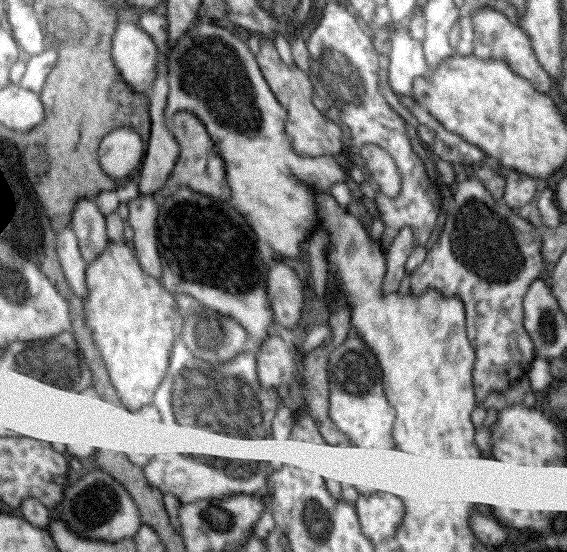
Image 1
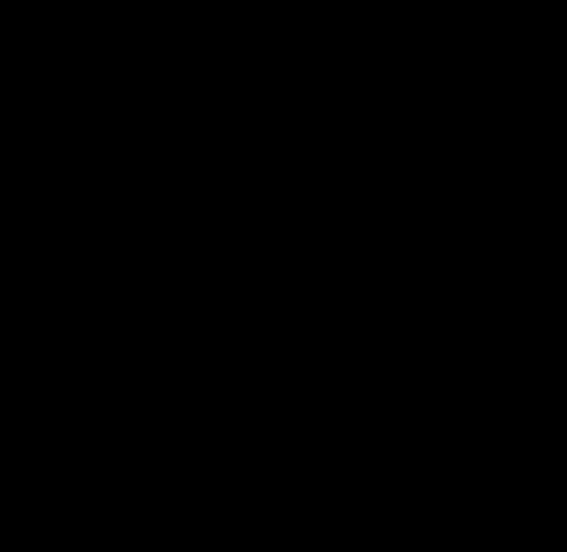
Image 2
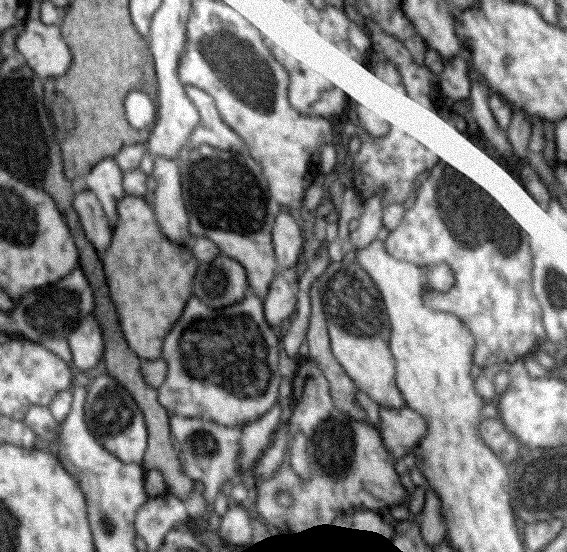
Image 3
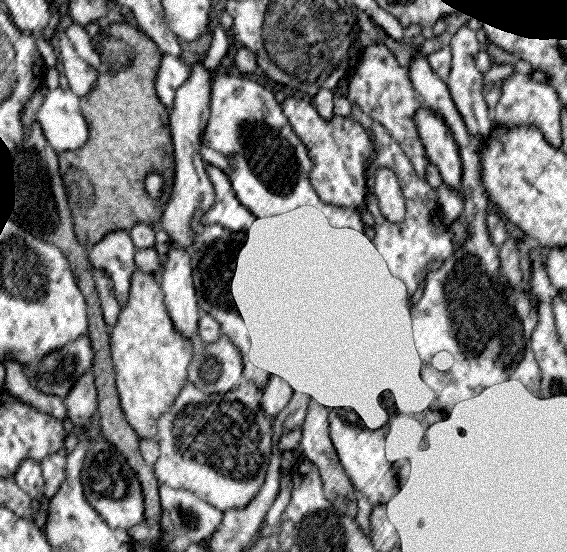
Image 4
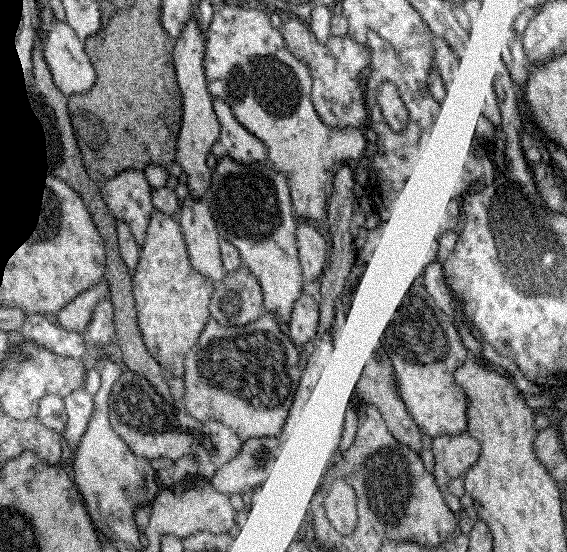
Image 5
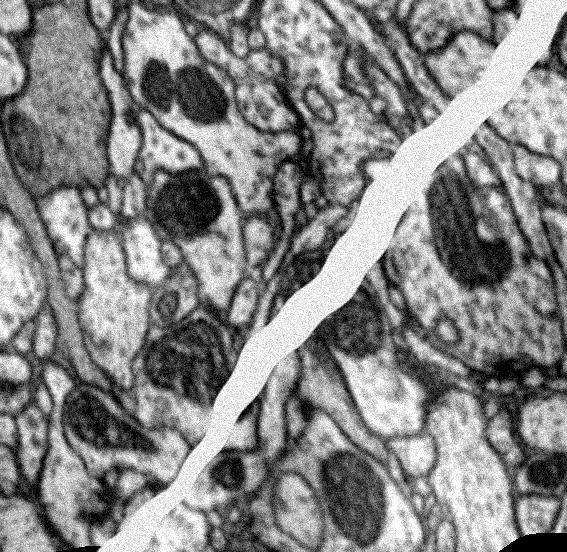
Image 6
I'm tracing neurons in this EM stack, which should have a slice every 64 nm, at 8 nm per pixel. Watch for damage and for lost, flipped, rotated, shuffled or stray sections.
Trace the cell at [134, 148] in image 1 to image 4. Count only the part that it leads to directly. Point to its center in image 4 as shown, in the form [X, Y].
[154, 183]

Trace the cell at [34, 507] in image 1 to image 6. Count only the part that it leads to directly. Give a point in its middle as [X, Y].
[4, 429]

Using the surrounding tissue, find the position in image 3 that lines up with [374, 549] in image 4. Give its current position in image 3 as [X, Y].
[389, 457]

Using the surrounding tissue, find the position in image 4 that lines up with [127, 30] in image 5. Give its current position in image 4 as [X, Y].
[127, 96]

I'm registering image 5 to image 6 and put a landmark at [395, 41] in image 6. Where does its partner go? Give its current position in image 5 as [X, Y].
[509, 60]

